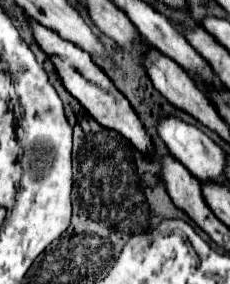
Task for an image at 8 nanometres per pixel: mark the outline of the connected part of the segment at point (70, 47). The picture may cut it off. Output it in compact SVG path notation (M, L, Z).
M28 16L28 26L32 28L32 34L38 42L38 46L42 48L42 52L52 60L64 88L86 108L86 112L104 128L108 130L116 130L120 132L124 138L128 138L140 152L148 152L152 148L150 138L146 136L146 130L140 122L140 118L136 116L136 112L132 110L130 102L126 100L126 96L112 84L112 80L106 76L106 72L94 64L92 56L88 52L84 52L82 48L78 48L74 42L66 42L64 38L58 36L58 32L36 24L34 18Z

